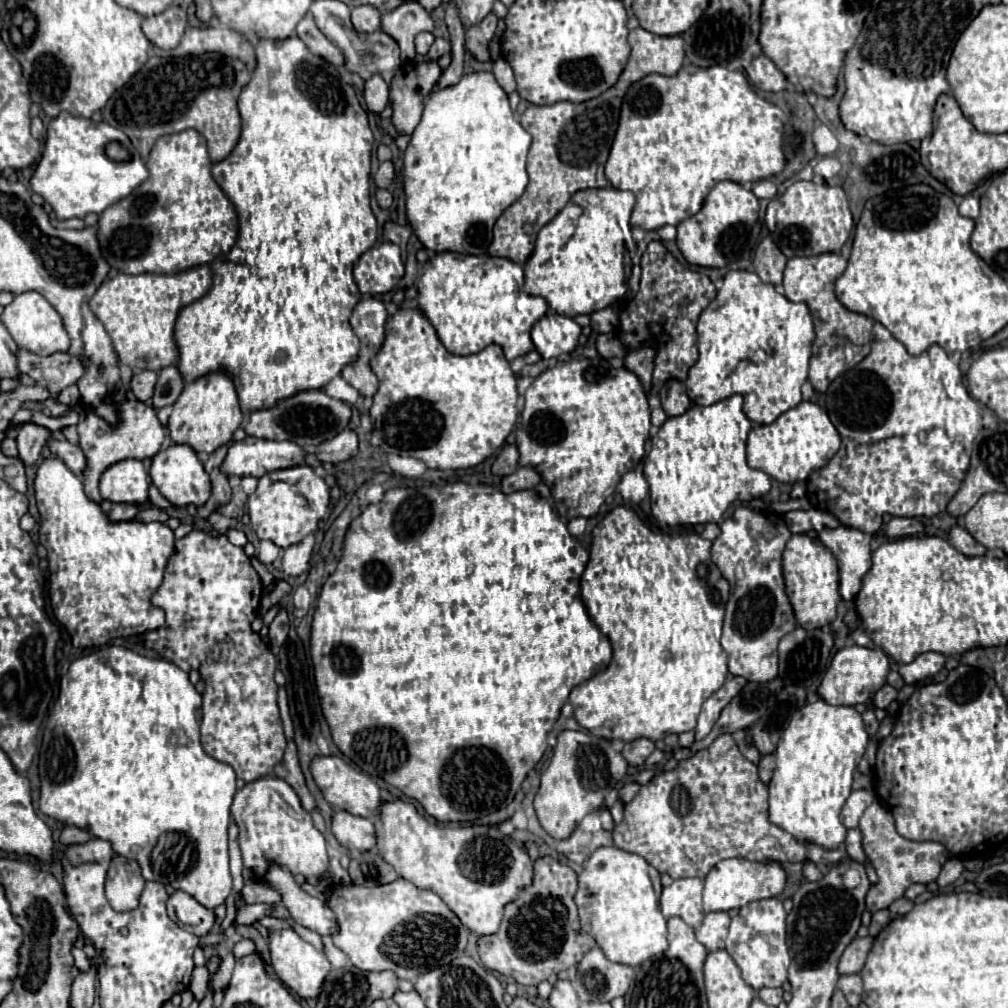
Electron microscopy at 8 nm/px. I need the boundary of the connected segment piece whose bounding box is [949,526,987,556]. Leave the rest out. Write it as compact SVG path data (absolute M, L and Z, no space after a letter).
M953 526L951 532L949 532L949 542L961 552L961 554L969 554L969 556L981 556L981 554L987 554L987 548L979 542L975 542L975 538L965 530L965 528L959 528L959 526Z

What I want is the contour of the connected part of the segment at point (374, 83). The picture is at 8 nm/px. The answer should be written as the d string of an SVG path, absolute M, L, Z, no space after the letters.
M375 74L369 80L365 80L365 104L371 112L383 112L389 102L389 86L387 82Z

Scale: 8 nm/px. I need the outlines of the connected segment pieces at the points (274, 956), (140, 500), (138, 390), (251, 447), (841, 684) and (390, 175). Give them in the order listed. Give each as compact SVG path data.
M273 930L271 932L271 966L275 968L279 980L297 996L305 1000L317 1000L321 986L331 970L329 960L323 952L315 950L309 942L297 936L293 930Z
M123 460L109 466L99 482L103 500L143 506L147 502L149 476L141 460Z
M141 370L139 374L131 376L131 384L129 386L131 386L131 392L135 394L135 398L141 400L141 402L145 402L145 400L151 398L155 382L157 382L157 372L153 372L153 370Z
M247 436L229 446L223 462L223 472L229 476L255 476L261 478L269 472L299 466L305 462L307 452L291 440L261 440Z
M857 644L841 648L833 660L825 678L819 686L819 696L835 706L855 706L859 702L867 702L871 694L875 694L885 682L889 674L889 656L881 648L861 648Z
M383 162L381 166L379 166L379 170L375 172L375 186L377 188L389 188L391 186L391 182L393 182L393 178L395 178L395 172L393 172L393 164L391 162Z

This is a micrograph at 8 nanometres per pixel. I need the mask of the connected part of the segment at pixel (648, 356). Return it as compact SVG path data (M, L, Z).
M643 346L639 350L627 352L627 356L625 356L625 368L631 370L639 378L639 382L643 384L645 390L651 388L653 356L655 356L655 348L651 348L651 346Z

